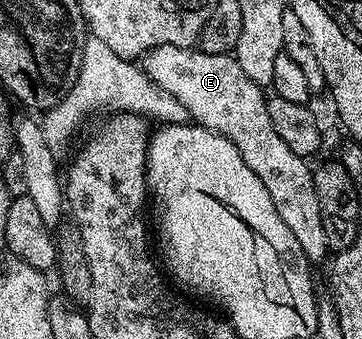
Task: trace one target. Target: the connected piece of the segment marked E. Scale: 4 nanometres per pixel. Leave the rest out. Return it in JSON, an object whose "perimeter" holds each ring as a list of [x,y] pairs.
{"perimeter":[[[159,46],[140,57],[139,65],[155,83],[183,102],[192,119],[202,128],[209,128],[227,138],[243,154],[243,162],[259,174],[259,182],[267,186],[279,218],[287,230],[295,234],[295,242],[310,262],[317,262],[331,250],[327,246],[327,233],[323,231],[323,218],[319,214],[319,198],[315,198],[313,168],[306,157],[297,156],[283,138],[279,138],[271,114],[267,114],[267,96],[262,85],[251,82],[232,55],[207,54],[193,48]]]}

